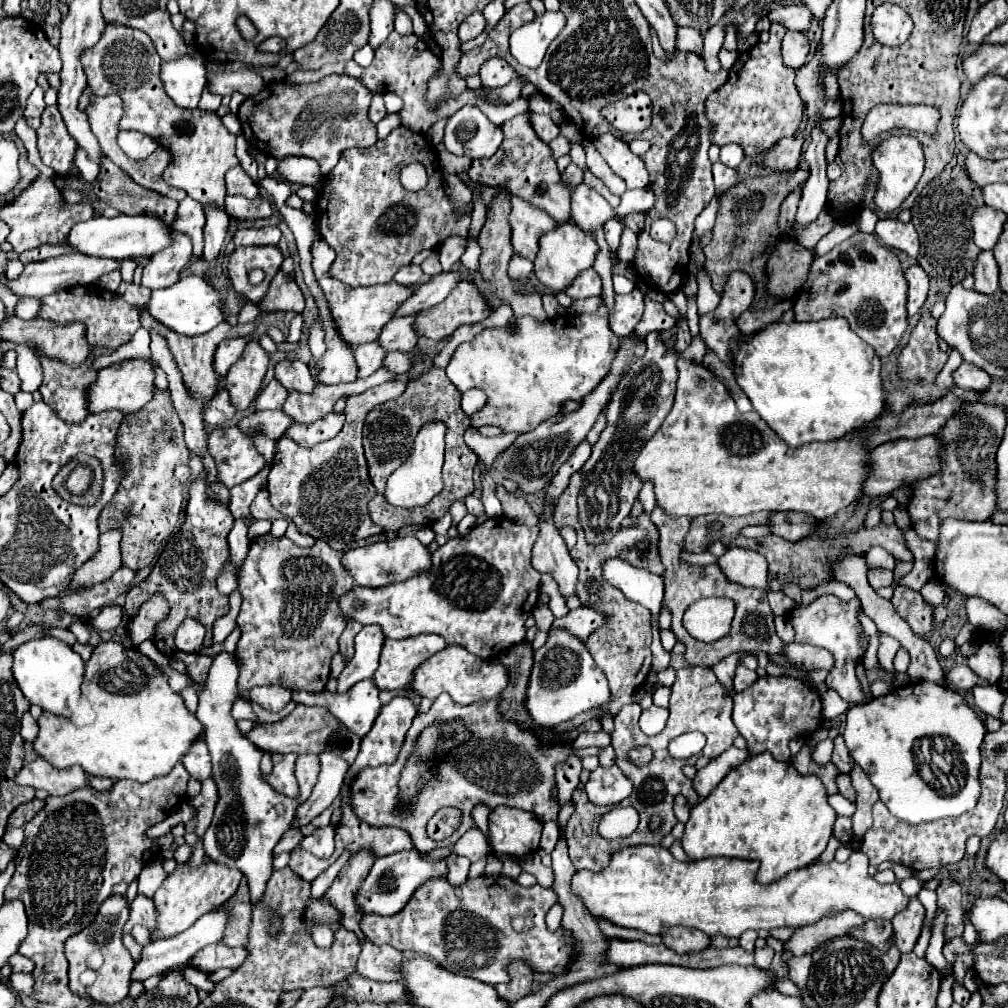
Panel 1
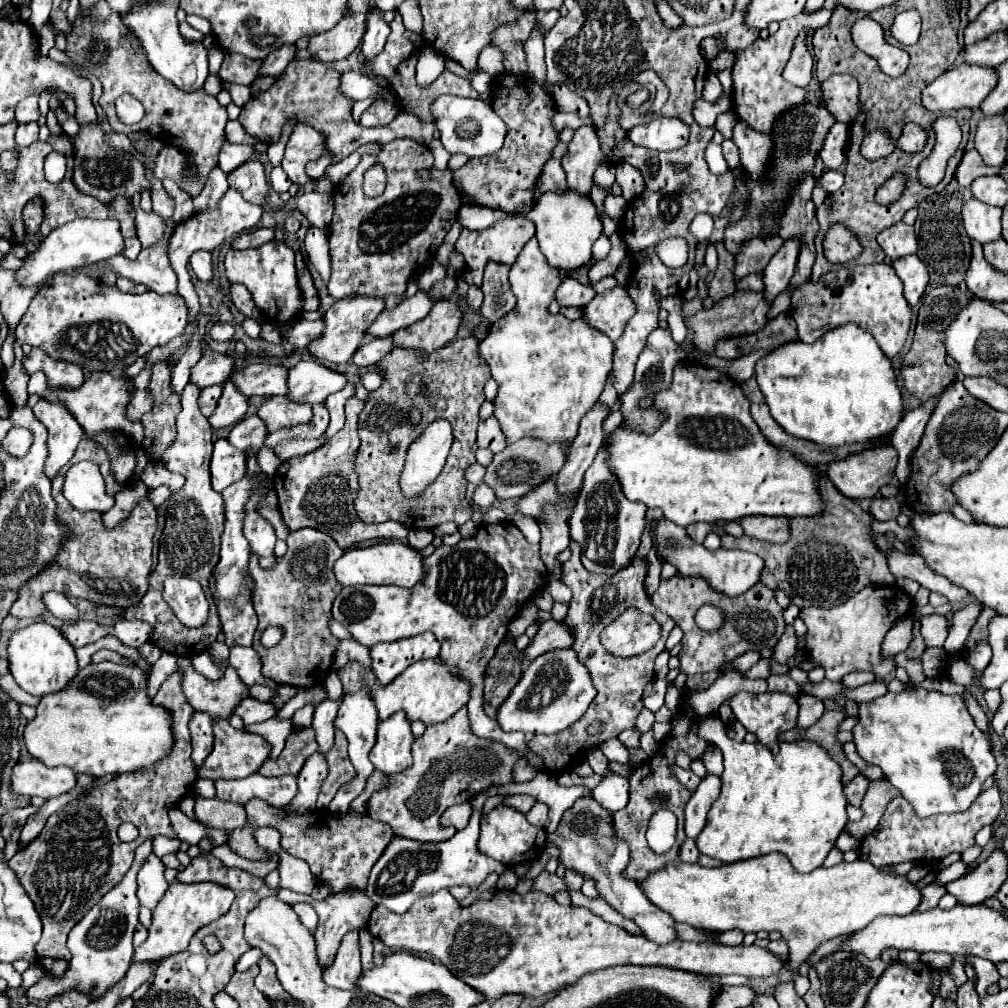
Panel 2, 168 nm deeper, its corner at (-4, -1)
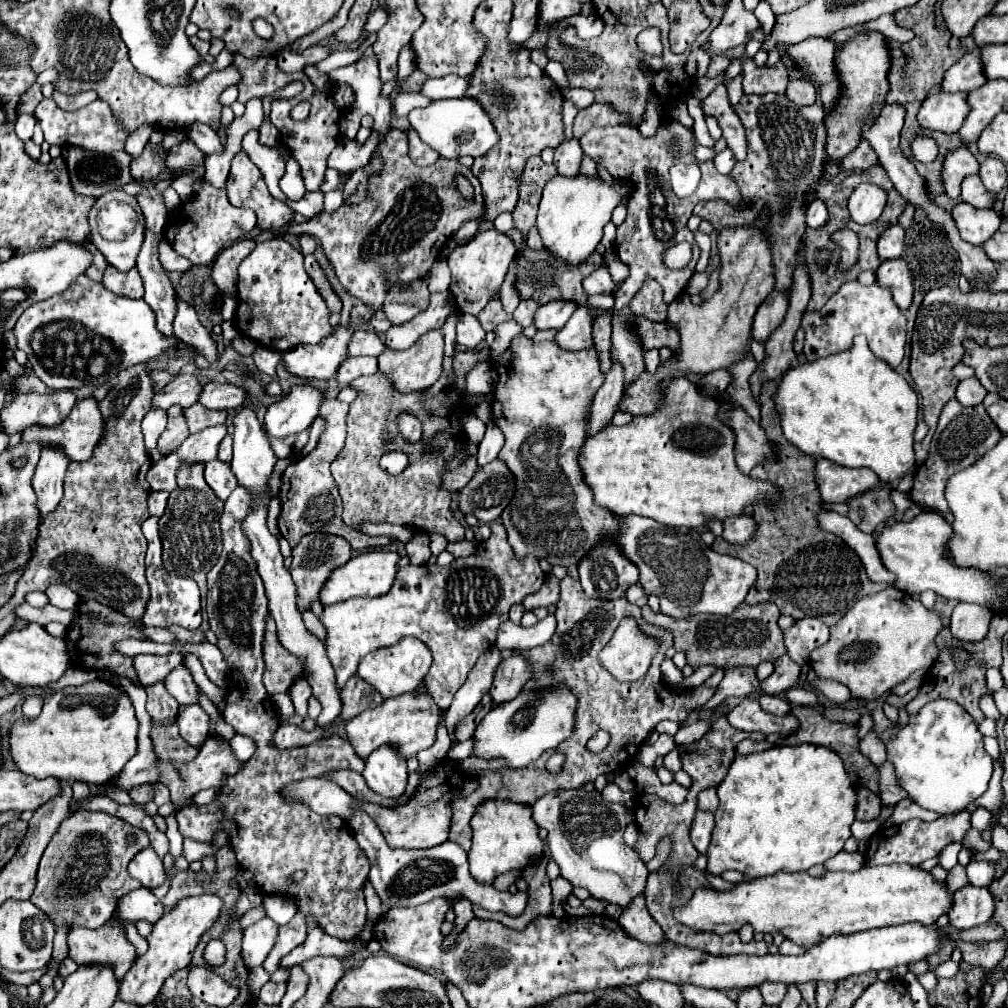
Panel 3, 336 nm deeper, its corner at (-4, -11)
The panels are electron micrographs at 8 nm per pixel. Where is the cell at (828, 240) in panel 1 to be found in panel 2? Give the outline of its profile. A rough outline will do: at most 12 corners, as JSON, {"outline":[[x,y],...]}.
{"outline":[[791,287],[780,293],[767,314],[768,320],[788,312]]}

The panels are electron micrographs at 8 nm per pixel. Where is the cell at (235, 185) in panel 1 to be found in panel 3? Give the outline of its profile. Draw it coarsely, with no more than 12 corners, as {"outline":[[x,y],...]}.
{"outline":[[245,151],[233,157],[225,189],[235,207],[255,211],[275,231],[293,215],[269,193]]}

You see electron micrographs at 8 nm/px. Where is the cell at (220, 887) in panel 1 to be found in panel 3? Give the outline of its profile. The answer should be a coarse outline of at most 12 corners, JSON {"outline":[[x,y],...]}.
{"outline":[[217,895],[167,909],[119,985],[119,999],[151,1003],[191,963],[223,911]]}

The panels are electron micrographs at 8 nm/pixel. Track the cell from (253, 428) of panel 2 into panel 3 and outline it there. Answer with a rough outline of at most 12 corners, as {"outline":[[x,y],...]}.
{"outline":[[233,435],[221,441],[217,459],[231,463]]}

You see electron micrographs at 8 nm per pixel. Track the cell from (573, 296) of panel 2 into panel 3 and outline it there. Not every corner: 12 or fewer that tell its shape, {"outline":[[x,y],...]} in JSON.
{"outline":[[555,299],[537,309],[533,325],[561,329],[575,303]]}

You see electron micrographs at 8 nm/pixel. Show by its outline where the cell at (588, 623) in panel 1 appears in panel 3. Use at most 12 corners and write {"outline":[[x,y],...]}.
{"outline":[[523,655],[503,659],[491,685],[493,703],[511,701],[533,677]]}

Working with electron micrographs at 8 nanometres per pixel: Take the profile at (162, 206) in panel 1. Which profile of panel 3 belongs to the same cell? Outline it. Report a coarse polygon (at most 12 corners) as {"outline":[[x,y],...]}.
{"outline":[[65,147],[73,191],[99,199],[131,183],[125,151]]}

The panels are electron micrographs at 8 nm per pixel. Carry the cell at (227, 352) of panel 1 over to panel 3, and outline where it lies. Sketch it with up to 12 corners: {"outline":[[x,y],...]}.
{"outline":[[177,375],[155,393],[153,407],[191,407],[201,393],[201,379]]}

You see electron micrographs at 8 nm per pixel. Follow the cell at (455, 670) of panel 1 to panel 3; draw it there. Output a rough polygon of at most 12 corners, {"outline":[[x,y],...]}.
{"outline":[[427,691],[347,721],[361,759],[385,743],[407,759],[435,743],[443,709]]}

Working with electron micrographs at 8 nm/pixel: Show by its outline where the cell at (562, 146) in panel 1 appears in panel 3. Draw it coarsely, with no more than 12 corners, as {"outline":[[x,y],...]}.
{"outline":[[563,102],[565,140],[573,138],[573,123],[579,110]]}

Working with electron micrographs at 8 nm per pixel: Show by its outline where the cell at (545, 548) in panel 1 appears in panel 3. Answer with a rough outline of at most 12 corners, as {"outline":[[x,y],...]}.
{"outline":[[613,365],[597,391],[589,435],[603,431],[623,399],[623,369]]}

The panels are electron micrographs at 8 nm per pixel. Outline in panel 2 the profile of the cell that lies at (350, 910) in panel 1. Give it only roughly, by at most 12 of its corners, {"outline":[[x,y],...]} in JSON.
{"outline":[[349,889],[313,901],[313,933],[323,969],[335,961],[343,935],[367,927],[375,905]]}

